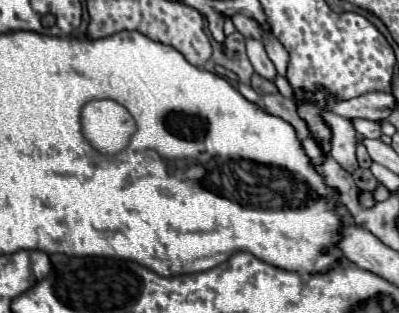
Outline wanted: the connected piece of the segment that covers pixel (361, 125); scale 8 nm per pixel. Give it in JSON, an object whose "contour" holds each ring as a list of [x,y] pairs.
{"contour":[[[352,119],[354,123],[354,129],[358,129],[358,133],[366,135],[366,137],[372,137],[372,139],[378,139],[380,137],[380,127],[368,119]]]}

